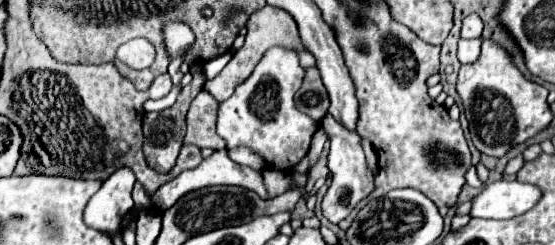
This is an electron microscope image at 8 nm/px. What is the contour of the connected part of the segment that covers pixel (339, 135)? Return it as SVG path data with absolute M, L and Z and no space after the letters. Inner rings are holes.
M325 116L325 120L321 122L323 130L327 132L329 140L331 140L331 150L329 150L329 170L331 170L331 186L323 198L323 216L333 222L333 224L339 224L341 220L345 220L351 210L363 200L367 198L373 188L375 188L375 182L373 182L373 172L369 170L367 166L367 160L365 160L365 154L361 150L361 136L357 136L357 132L351 132L347 130L343 124L339 124L337 120L333 120L331 116Z

